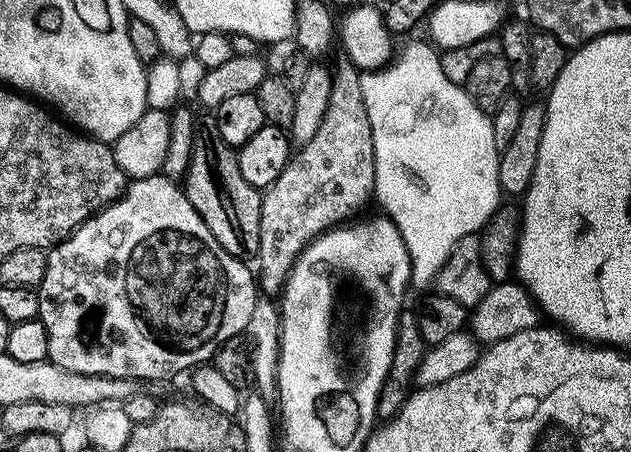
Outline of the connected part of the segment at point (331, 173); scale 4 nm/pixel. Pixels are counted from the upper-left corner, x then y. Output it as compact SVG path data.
M341 60L333 74L331 100L327 112L319 124L319 132L290 157L285 171L261 195L261 219L259 220L259 252L256 261L261 262L259 286L266 295L280 295L289 272L297 258L309 243L320 238L327 230L332 230L350 220L374 197L375 152L373 151L373 133L371 120L367 116L367 104L363 104L361 74L348 60Z

